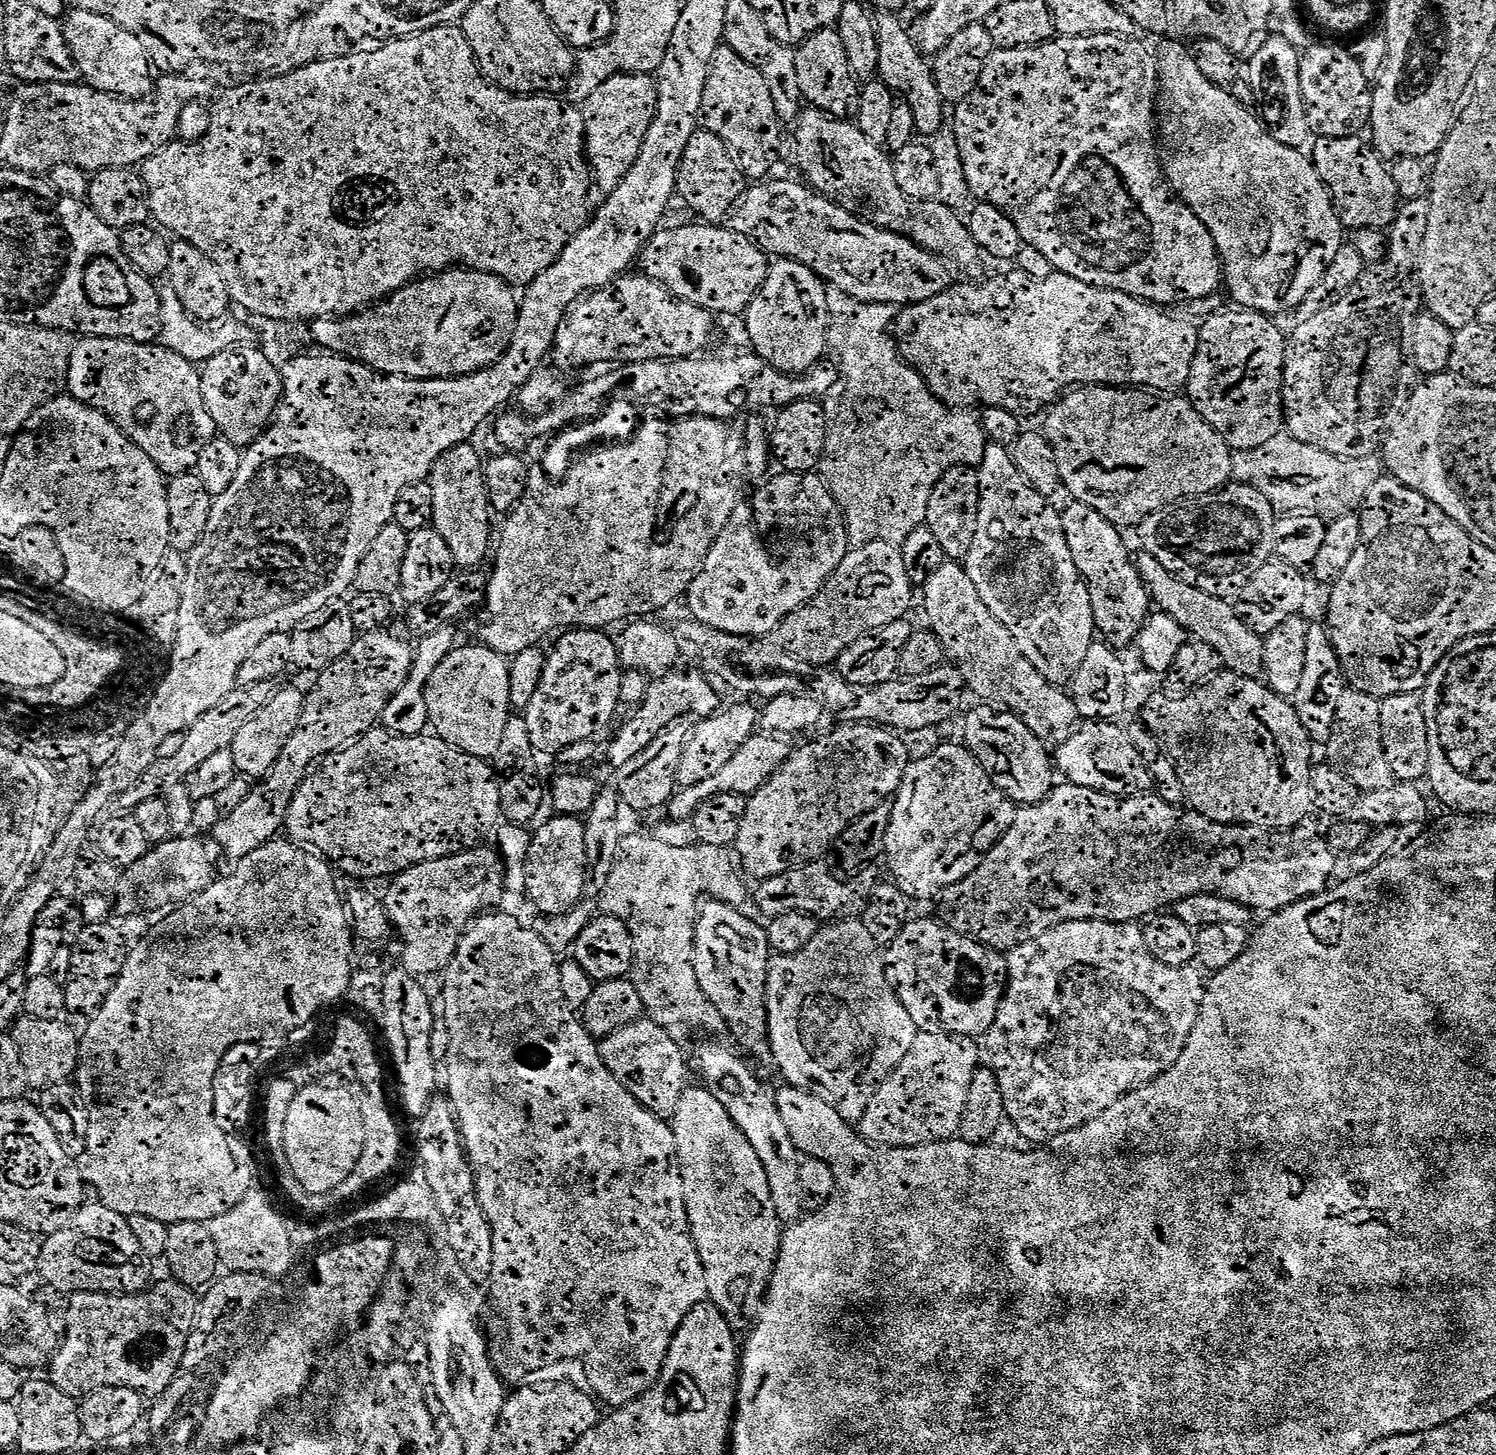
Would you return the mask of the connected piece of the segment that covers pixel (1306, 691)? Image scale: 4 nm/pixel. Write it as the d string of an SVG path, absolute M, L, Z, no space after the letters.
M1309 623L1306 634L1306 667L1302 674L1302 686L1298 686L1294 697L1294 707L1313 745L1327 745L1334 730L1338 702L1342 702L1342 694L1345 690L1344 668L1334 650L1327 627L1323 623Z

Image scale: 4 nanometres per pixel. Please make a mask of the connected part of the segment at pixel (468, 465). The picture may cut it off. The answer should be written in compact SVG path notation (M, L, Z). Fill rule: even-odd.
M471 443L459 444L438 458L432 467L430 483L432 485L432 518L431 527L446 538L446 546L450 546L450 554L454 554L456 568L460 570L476 570L484 559L490 556L488 539L493 539L492 519L494 513L488 503L488 491L484 481L485 461L480 460L478 453L472 449Z

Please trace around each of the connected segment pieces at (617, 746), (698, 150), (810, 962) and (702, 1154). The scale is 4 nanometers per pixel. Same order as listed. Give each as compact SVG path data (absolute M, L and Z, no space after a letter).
M668 670L663 674L657 675L656 680L644 692L644 697L640 700L640 705L636 708L636 713L621 726L616 732L616 737L608 744L608 749L603 749L602 756L612 763L613 769L618 769L634 754L646 750L650 742L660 732L671 729L675 720L680 720L683 716L691 718L703 718L711 716L713 712L721 707L722 701L716 697L714 689L708 685L709 677L703 671L700 672L676 672Z
M697 130L686 145L682 154L680 169L676 172L676 196L684 199L684 204L692 212L697 212L701 221L719 225L729 219L730 213L740 202L746 191L746 172L738 163L737 157L725 146L722 138L703 130Z
M859 918L852 920L840 920L828 922L828 924L819 929L816 935L800 952L794 952L790 956L777 955L775 959L768 965L768 975L764 985L764 1011L768 1024L768 1039L766 1048L772 1051L772 1060L776 1063L778 1071L784 1075L783 1083L793 1088L801 1088L804 1092L814 1094L818 1098L822 1098L827 1104L843 1105L843 1100L848 1100L860 1088L860 1079L868 1072L868 1059L875 1054L879 1048L884 1048L887 1044L896 1044L900 1039L903 1041L904 1027L910 1024L908 1011L906 1006L902 1006L902 1002L896 997L896 993L892 990L892 985L884 979L881 965L878 963L878 944L872 939L872 935L866 930L866 926Z
M703 1086L685 1087L684 1093L678 1098L670 1123L676 1147L674 1164L678 1169L680 1192L684 1196L692 1241L702 1262L702 1284L708 1287L707 1299L721 1310L728 1310L732 1296L743 1294L744 1287L748 1284L748 1275L756 1268L752 1259L764 1236L764 1208L760 1205L764 1184L762 1164L754 1154L754 1146L746 1142L746 1134L742 1134L742 1130L734 1126L734 1118L726 1114L726 1106L722 1106L722 1102L718 1102L718 1098L714 1098L714 1094L710 1094Z

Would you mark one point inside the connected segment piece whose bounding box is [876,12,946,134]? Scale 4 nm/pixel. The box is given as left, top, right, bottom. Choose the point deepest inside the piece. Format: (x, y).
(902, 68)

